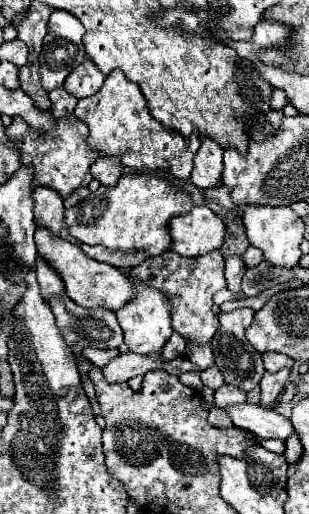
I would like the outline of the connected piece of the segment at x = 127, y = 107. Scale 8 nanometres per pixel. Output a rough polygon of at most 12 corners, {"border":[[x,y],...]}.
{"border":[[115,70],[77,102],[99,156],[187,182],[199,136],[157,122]]}

